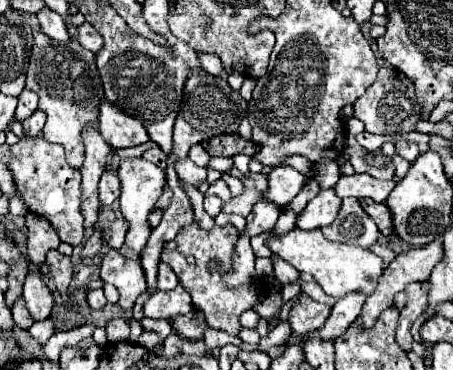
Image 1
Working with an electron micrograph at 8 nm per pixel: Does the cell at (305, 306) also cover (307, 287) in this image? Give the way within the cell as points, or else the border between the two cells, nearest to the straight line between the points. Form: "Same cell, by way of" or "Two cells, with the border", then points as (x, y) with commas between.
Two cells, with the border (306, 295), (314, 299), (314, 301), (319, 301), (320, 303), (325, 303), (326, 305), (332, 307)

